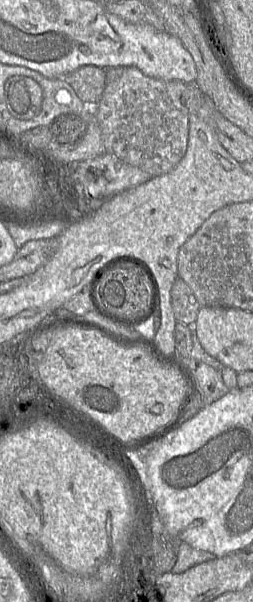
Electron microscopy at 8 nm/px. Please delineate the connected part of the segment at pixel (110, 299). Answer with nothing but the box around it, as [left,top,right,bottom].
[95,262,153,320]

